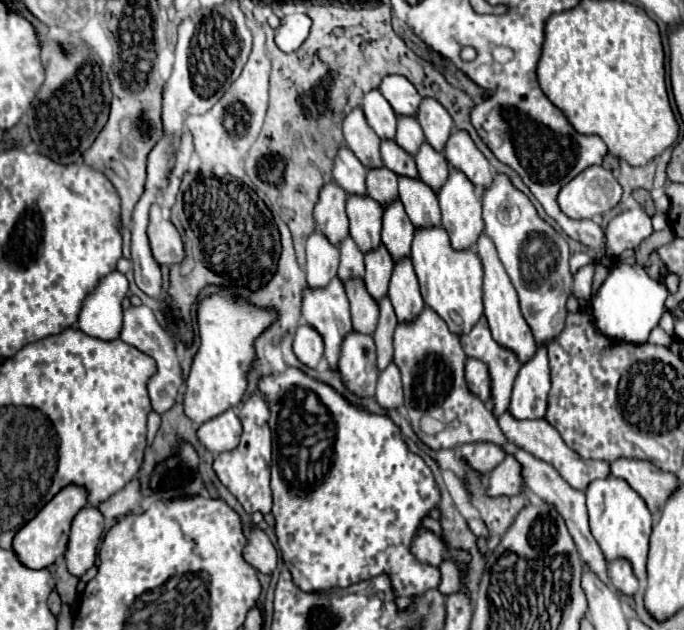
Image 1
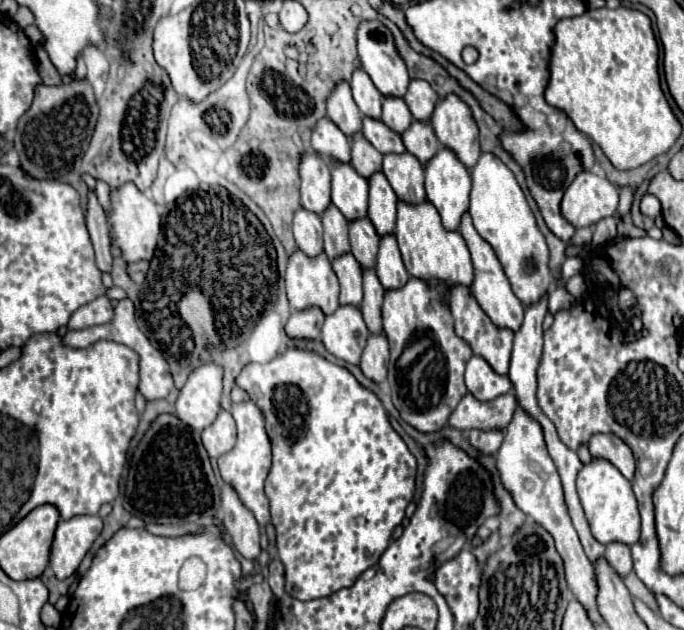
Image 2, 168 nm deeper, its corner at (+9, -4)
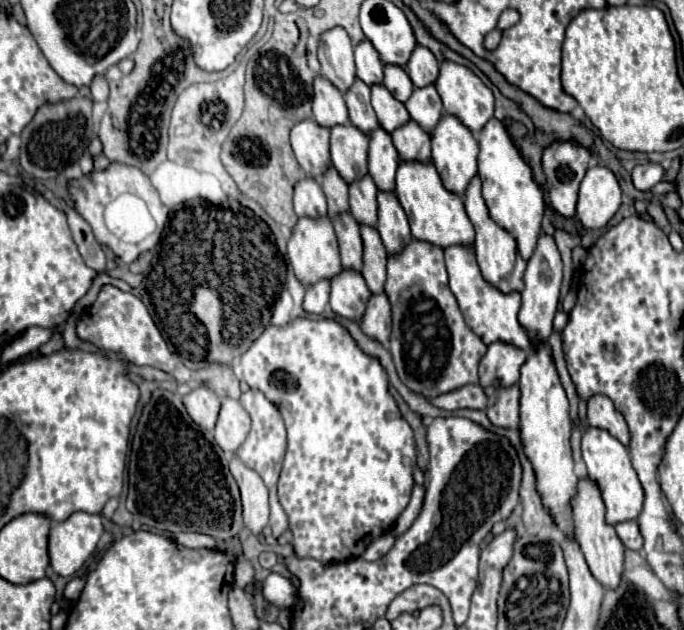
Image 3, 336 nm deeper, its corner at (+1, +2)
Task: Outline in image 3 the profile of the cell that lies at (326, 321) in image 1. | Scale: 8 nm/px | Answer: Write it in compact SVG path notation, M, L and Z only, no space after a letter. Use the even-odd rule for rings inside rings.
M328 217L298 219L296 227L292 229L292 237L288 239L288 257L292 261L298 281L302 281L304 285L314 285L316 281L322 281L322 279L332 281L332 277L338 277L342 273L342 263L340 263L336 235L330 219Z

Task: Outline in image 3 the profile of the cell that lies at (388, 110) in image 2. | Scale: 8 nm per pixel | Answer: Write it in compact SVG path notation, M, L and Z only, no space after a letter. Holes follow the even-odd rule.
M386 65L384 67L384 87L400 101L406 103L408 97L412 95L412 81L408 77L408 73L402 67L394 67L394 65Z

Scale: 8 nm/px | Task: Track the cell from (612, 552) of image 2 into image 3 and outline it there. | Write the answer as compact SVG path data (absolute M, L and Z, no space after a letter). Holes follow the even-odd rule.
M626 521L626 523L616 525L616 535L620 537L620 541L624 543L626 549L632 549L632 551L642 549L642 535L640 535L636 521Z

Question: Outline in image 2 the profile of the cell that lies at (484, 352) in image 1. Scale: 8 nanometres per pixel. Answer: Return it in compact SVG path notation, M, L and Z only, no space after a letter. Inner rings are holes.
M454 285L450 289L450 311L452 311L452 317L454 317L454 329L456 333L466 341L470 343L472 351L480 357L484 357L492 369L500 375L508 373L508 365L510 365L510 353L512 353L512 331L506 329L506 327L496 327L490 317L482 311L482 307L478 305L478 301L474 299L474 295L468 291L468 287L464 285Z

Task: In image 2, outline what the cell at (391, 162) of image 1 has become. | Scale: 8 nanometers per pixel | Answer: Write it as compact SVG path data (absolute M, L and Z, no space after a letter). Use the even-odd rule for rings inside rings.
M362 115L362 131L364 131L364 135L368 135L368 141L380 153L406 149L402 143L402 137L396 131L392 131L388 125L384 125L384 121L380 121L380 119L372 119L372 117Z

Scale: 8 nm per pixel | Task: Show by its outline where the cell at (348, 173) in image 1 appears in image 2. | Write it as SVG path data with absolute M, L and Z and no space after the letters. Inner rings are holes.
M330 117L318 119L312 131L312 149L320 151L326 159L350 159L348 137L336 127Z

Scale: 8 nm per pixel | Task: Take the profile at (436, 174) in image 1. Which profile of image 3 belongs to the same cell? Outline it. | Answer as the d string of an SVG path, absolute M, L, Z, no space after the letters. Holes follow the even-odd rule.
M434 85L414 89L412 97L406 101L406 109L410 113L410 119L414 119L428 135L432 135L436 121L440 121L440 117L444 115L444 107Z

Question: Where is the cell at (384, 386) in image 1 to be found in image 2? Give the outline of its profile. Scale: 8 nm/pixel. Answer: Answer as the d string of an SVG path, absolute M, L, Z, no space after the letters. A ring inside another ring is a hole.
M384 331L368 335L360 357L360 367L368 379L382 383L388 369L388 339Z

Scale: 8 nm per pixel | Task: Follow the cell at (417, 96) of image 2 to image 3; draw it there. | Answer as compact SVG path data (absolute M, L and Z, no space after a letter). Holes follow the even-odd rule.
M420 45L414 49L406 69L408 69L408 77L412 79L412 83L416 87L434 85L436 83L436 73L440 73L436 57L426 47L420 47Z

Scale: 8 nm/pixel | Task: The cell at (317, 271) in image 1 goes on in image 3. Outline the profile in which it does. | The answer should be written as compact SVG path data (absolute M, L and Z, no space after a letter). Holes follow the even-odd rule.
M304 177L294 187L294 211L298 217L324 217L326 197L318 181Z

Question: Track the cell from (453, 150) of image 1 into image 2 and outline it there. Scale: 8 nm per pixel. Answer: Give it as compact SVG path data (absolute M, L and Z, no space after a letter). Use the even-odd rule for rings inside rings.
M448 93L438 99L430 121L440 143L452 147L466 167L474 167L482 151L472 109L456 93Z

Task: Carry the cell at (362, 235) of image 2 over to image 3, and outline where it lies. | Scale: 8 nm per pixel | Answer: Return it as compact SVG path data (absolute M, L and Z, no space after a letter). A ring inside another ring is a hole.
M370 175L350 185L350 213L360 225L376 227L378 205L376 205L376 185Z

